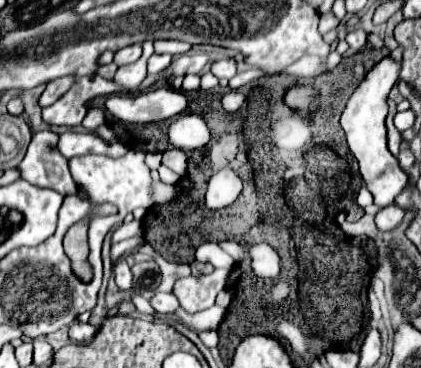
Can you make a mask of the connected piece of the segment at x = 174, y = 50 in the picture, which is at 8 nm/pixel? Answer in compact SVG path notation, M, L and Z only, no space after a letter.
M155 40L155 52L169 52L173 56L189 52L191 44L189 42L179 42L179 40Z

